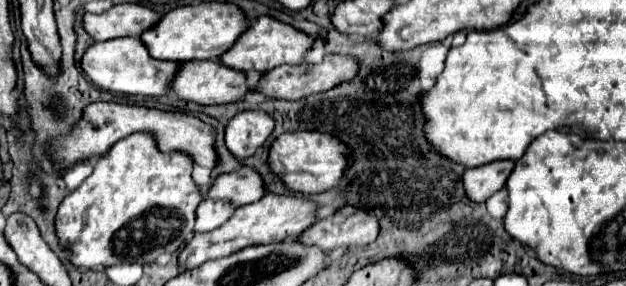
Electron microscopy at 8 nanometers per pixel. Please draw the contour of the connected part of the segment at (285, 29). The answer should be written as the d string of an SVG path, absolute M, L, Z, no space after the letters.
M258 17L254 21L254 25L250 25L240 35L240 39L236 39L234 47L230 51L226 51L224 55L220 55L218 61L236 71L246 73L246 69L254 69L258 73L264 73L278 65L300 65L302 57L310 49L310 45L312 45L312 39L306 33L302 33L290 25L284 25L272 17Z

